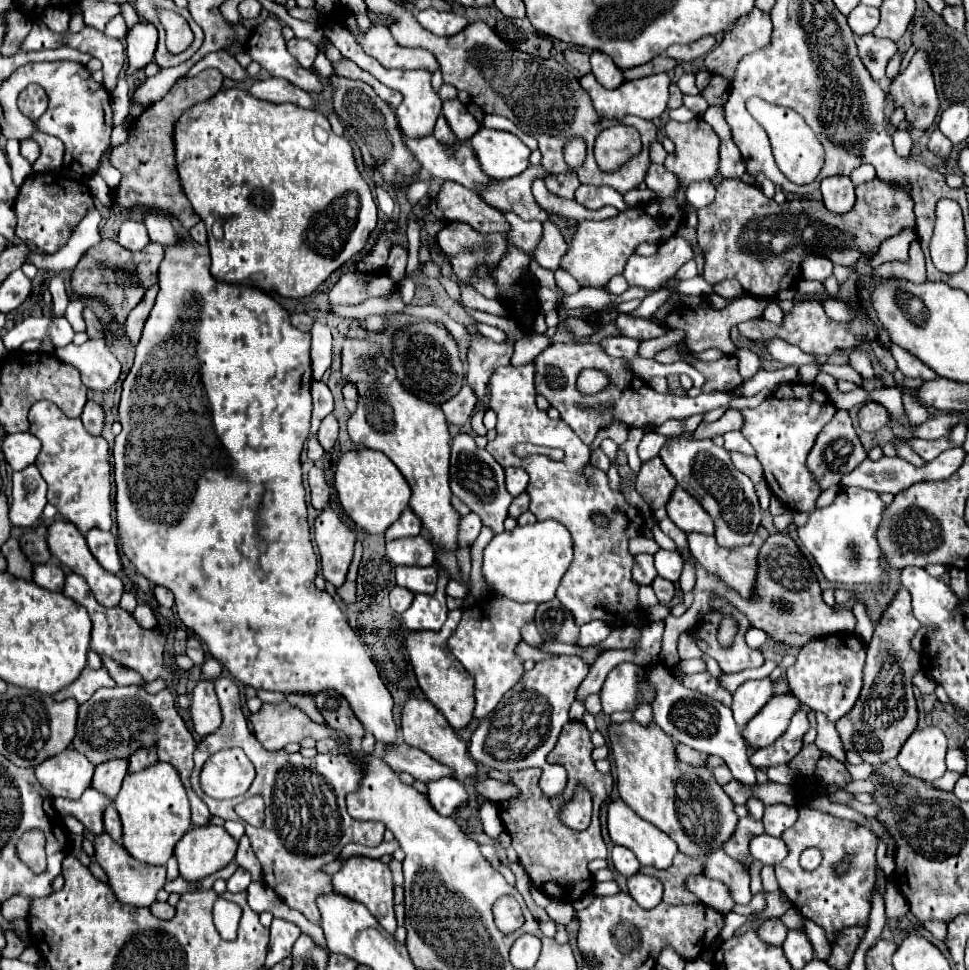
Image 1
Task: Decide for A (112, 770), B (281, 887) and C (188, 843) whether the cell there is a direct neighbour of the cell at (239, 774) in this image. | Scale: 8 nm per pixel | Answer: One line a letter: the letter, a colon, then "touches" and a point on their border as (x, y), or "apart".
A: apart
B: touches (223, 749)
C: apart

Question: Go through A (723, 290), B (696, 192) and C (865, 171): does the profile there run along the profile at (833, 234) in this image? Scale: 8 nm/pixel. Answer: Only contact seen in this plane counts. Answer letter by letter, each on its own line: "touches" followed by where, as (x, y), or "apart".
A: touches (729, 279)
B: touches (711, 203)
C: touches (866, 182)

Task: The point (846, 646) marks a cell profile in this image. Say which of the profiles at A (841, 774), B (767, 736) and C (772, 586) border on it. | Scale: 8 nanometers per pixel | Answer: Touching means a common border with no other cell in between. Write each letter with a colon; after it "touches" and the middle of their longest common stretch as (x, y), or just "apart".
A: apart
B: touches (796, 696)
C: touches (824, 636)

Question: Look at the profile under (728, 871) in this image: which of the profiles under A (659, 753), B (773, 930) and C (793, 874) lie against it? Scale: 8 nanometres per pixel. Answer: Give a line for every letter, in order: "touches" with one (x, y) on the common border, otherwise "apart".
A: touches (713, 849)
B: apart
C: apart

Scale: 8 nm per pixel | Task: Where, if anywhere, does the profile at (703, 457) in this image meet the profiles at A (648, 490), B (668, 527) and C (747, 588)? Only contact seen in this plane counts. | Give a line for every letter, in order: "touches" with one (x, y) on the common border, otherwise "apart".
A: touches (667, 469)
B: apart
C: touches (728, 548)

